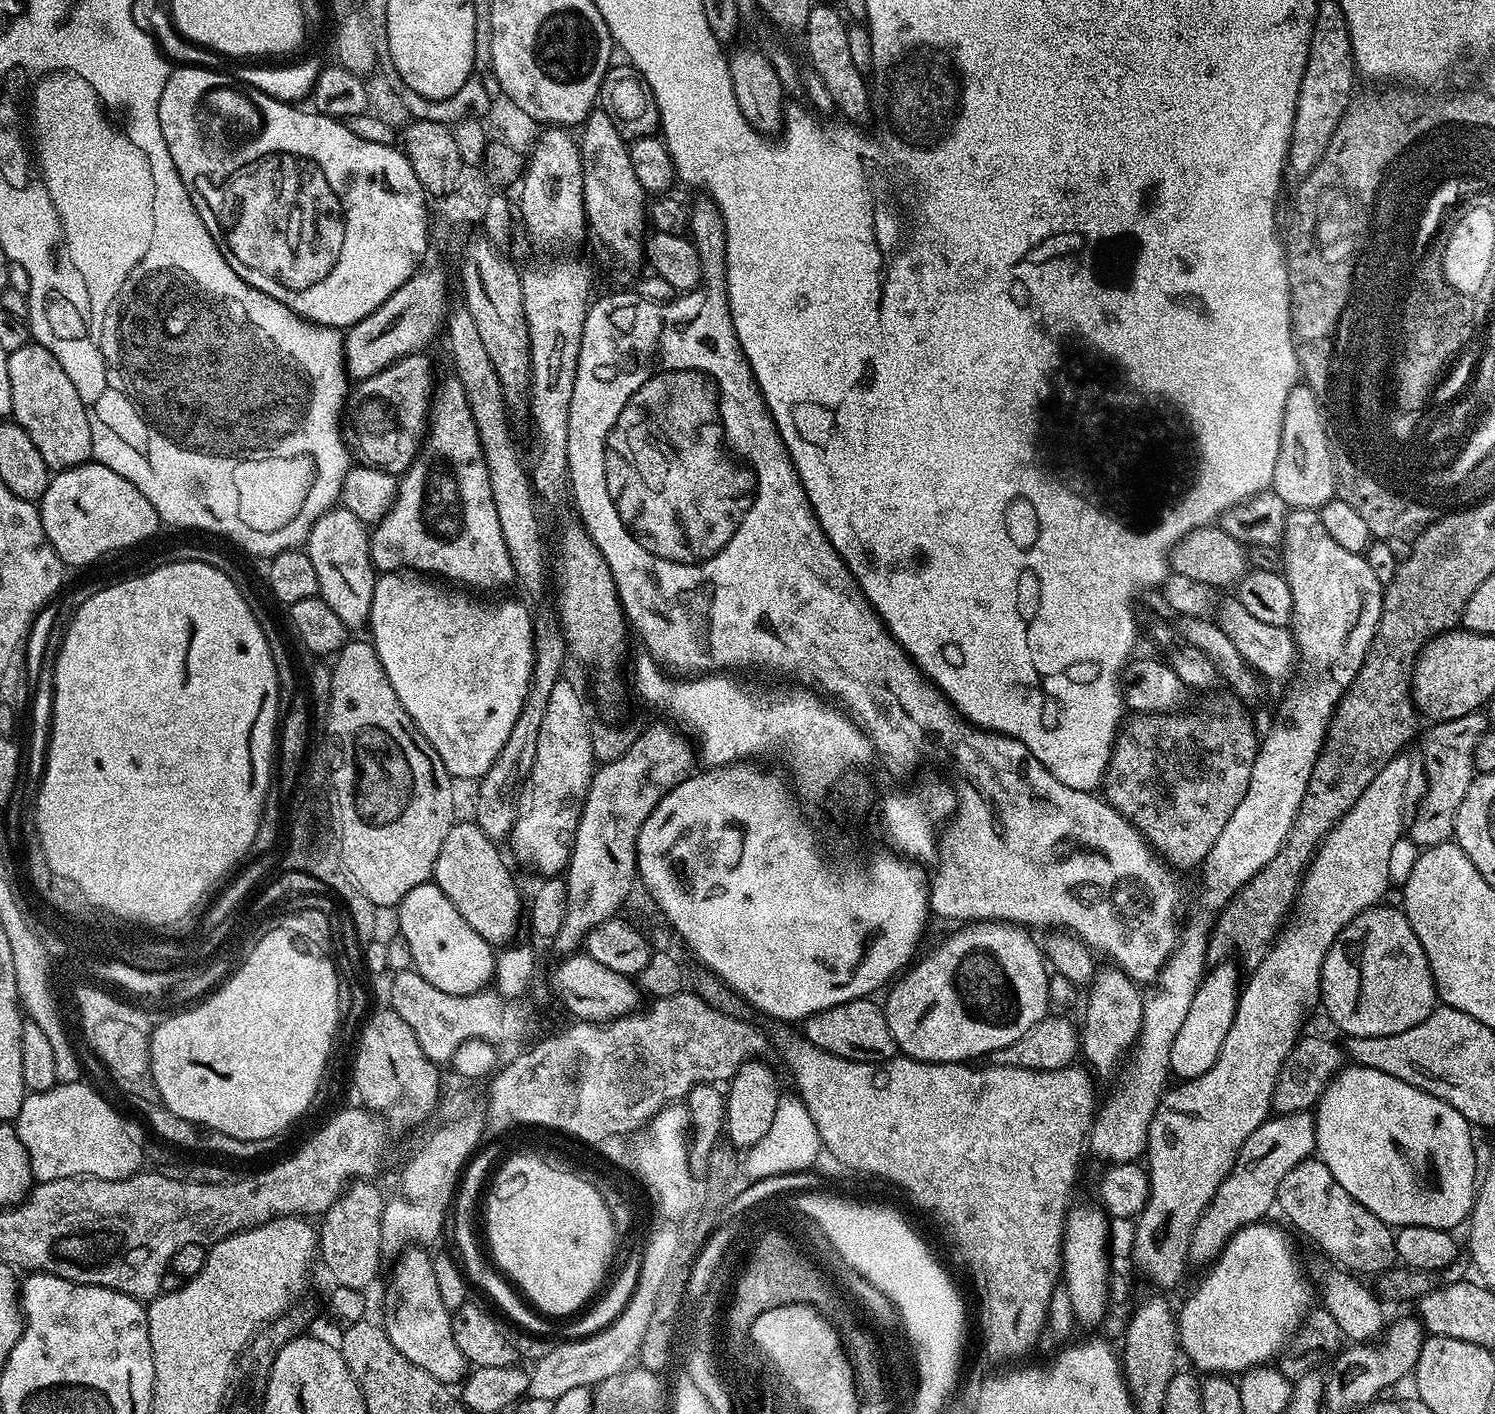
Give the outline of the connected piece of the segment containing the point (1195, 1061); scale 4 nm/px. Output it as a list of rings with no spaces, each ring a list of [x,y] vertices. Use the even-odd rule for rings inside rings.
[[[1232,962],[1215,965],[1205,973],[1195,990],[1194,999],[1190,1002],[1190,1011],[1174,1038],[1171,1046],[1169,1071],[1181,1081],[1200,1077],[1217,1061],[1218,1053],[1226,1040],[1227,1031],[1234,1020],[1237,1002],[1239,1000],[1240,981],[1238,970]]]

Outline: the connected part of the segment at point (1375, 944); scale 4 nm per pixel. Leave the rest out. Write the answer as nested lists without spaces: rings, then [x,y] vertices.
[[[1387,906],[1367,908],[1342,929],[1336,941],[1329,946],[1322,962],[1319,1003],[1322,1008],[1324,1004],[1329,1018],[1344,1031],[1345,1037],[1374,1038],[1402,1034],[1402,1030],[1418,1026],[1418,1022],[1422,1022],[1432,1013],[1438,1004],[1436,983],[1422,942],[1418,942],[1418,934],[1414,934],[1401,909]]]

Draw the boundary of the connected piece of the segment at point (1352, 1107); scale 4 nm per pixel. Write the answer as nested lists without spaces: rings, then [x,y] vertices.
[[[1353,1063],[1351,1066],[1341,1068],[1340,1073],[1332,1079],[1326,1086],[1326,1090],[1316,1101],[1314,1109],[1316,1117],[1316,1151],[1315,1155],[1328,1167],[1330,1174],[1370,1214],[1374,1214],[1383,1224],[1399,1230],[1409,1226],[1430,1226],[1441,1230],[1456,1230],[1456,1227],[1463,1225],[1472,1215],[1472,1206],[1476,1203],[1476,1193],[1478,1191],[1478,1175],[1476,1176],[1476,1148],[1472,1145],[1473,1125],[1454,1106],[1442,1102],[1442,1098],[1434,1098],[1434,1094],[1426,1094],[1410,1082],[1402,1082],[1402,1078],[1390,1078],[1390,1074],[1382,1074],[1382,1070],[1370,1070],[1366,1066]]]

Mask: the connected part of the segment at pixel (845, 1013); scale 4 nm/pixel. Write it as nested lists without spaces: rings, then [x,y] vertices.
[[[865,998],[842,1002],[838,1006],[830,1006],[818,1014],[809,1016],[802,1024],[802,1028],[804,1028],[804,1032],[802,1031],[803,1039],[810,1041],[814,1046],[818,1046],[830,1054],[841,1056],[847,1060],[871,1060],[873,1062],[891,1060],[898,1052],[896,1039],[894,1034],[890,1034],[890,1026],[884,1017],[883,1007],[879,1003],[875,1004],[874,1001],[875,999]]]

